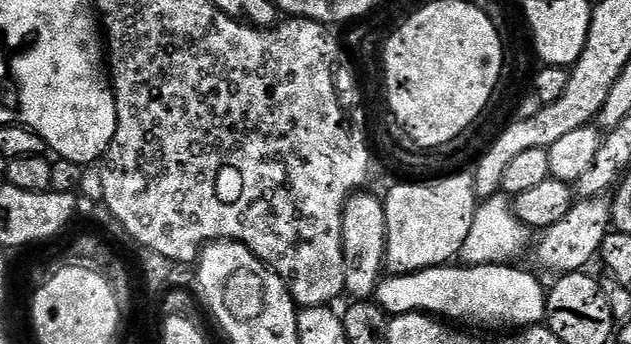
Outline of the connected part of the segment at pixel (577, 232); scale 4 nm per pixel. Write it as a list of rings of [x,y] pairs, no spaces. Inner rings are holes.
[[[608,196],[588,197],[578,200],[555,223],[555,227],[544,230],[540,234],[541,242],[537,245],[537,261],[545,269],[550,269],[553,275],[579,273],[588,270],[589,264],[600,254],[601,244],[606,235],[611,232],[613,223],[613,207]]]

